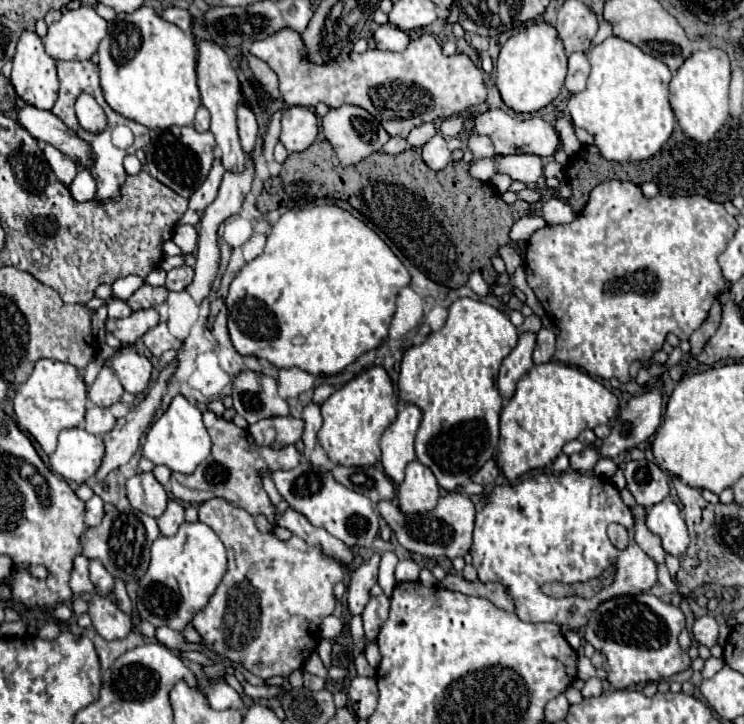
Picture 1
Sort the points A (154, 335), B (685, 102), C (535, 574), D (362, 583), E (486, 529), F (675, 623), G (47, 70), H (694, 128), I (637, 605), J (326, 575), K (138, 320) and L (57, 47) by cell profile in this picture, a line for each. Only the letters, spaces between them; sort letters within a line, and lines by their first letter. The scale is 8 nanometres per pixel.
A
B H
C E
D
F I
G
J
K
L

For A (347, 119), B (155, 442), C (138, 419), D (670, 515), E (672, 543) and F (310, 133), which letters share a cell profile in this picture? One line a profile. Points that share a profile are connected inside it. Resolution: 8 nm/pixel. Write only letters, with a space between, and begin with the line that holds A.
A
B
C
D E
F

